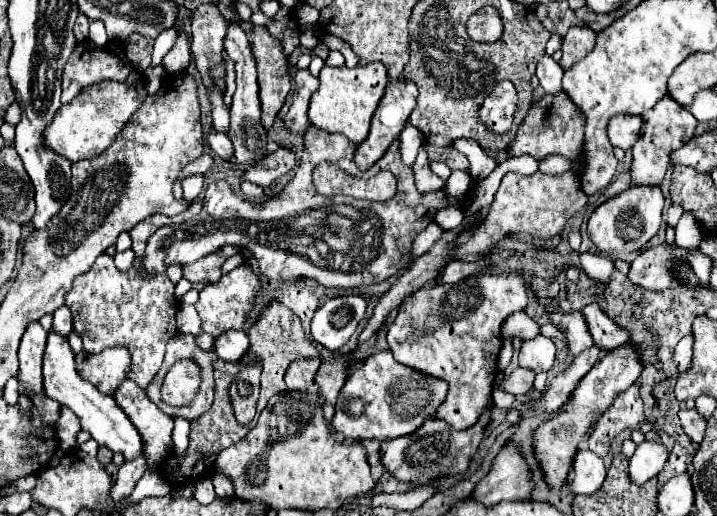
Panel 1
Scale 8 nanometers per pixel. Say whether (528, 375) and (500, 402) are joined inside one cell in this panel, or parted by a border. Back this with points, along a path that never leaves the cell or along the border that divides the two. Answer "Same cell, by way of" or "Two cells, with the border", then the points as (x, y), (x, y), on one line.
Two cells, with the border (494, 389), (502, 389), (503, 391), (507, 391), (508, 393), (515, 395), (518, 399)

